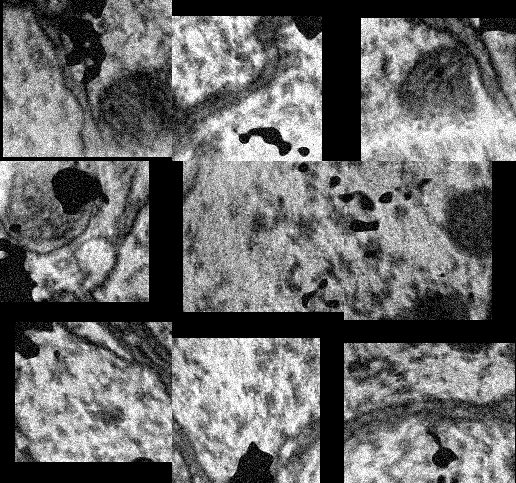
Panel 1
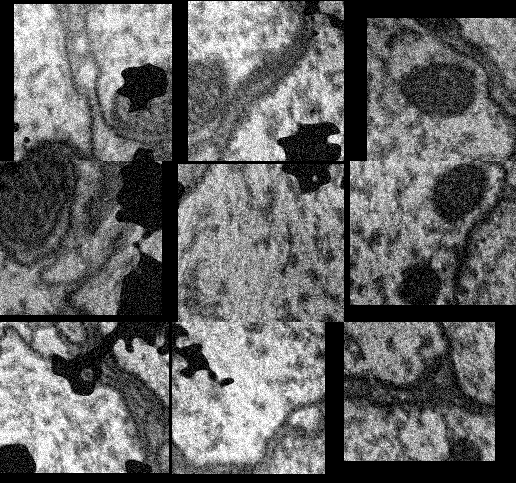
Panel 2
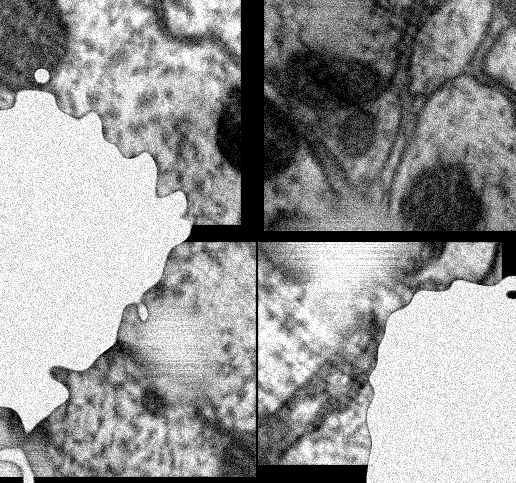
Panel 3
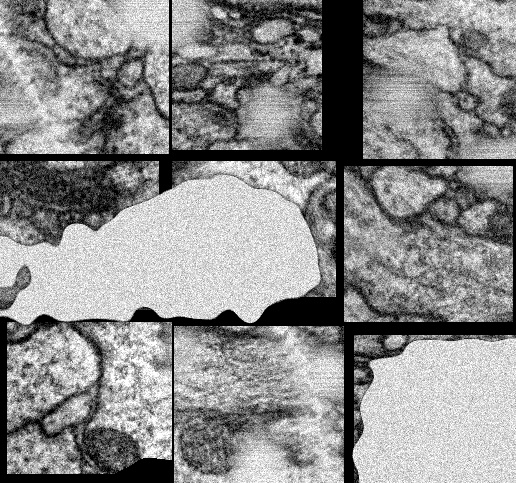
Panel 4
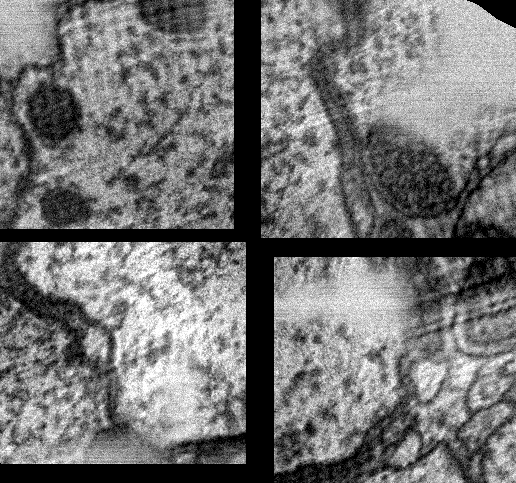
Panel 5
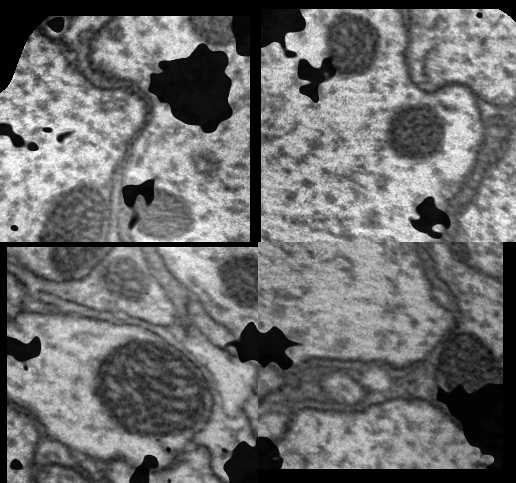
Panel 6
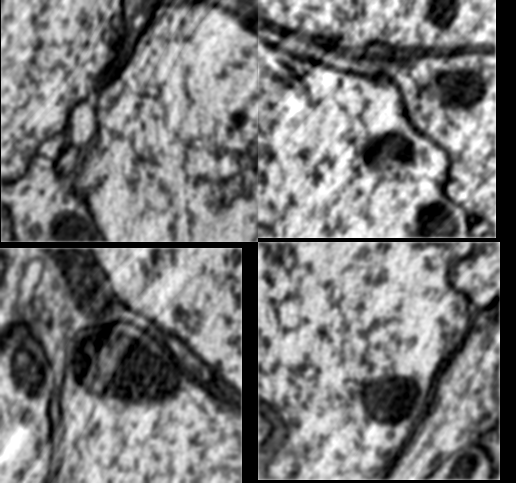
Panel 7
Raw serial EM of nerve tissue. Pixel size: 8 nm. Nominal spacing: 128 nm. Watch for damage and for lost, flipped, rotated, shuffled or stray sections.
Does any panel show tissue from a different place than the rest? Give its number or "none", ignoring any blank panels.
4

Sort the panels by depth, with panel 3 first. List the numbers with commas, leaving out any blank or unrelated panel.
3, 6, 1, 2, 5, 7

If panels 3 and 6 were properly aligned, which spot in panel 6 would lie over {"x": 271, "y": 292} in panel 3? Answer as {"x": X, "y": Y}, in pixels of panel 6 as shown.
{"x": 281, "y": 274}

